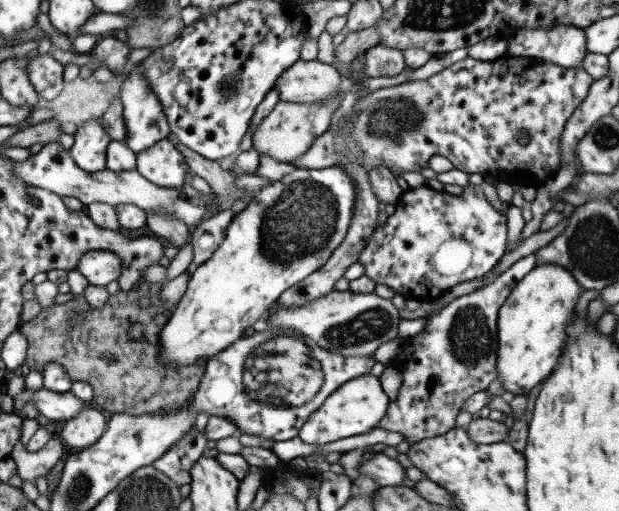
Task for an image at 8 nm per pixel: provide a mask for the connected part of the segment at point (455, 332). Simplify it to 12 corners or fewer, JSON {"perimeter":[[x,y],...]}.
{"perimeter":[[519,258],[432,313],[387,366],[400,388],[376,428],[454,428],[494,380],[497,312],[537,265]]}

